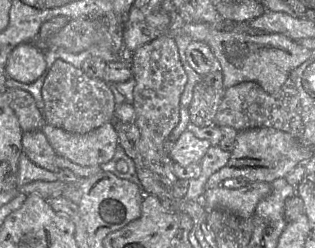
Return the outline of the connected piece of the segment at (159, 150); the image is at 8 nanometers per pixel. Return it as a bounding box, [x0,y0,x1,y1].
[131,33,189,183]

